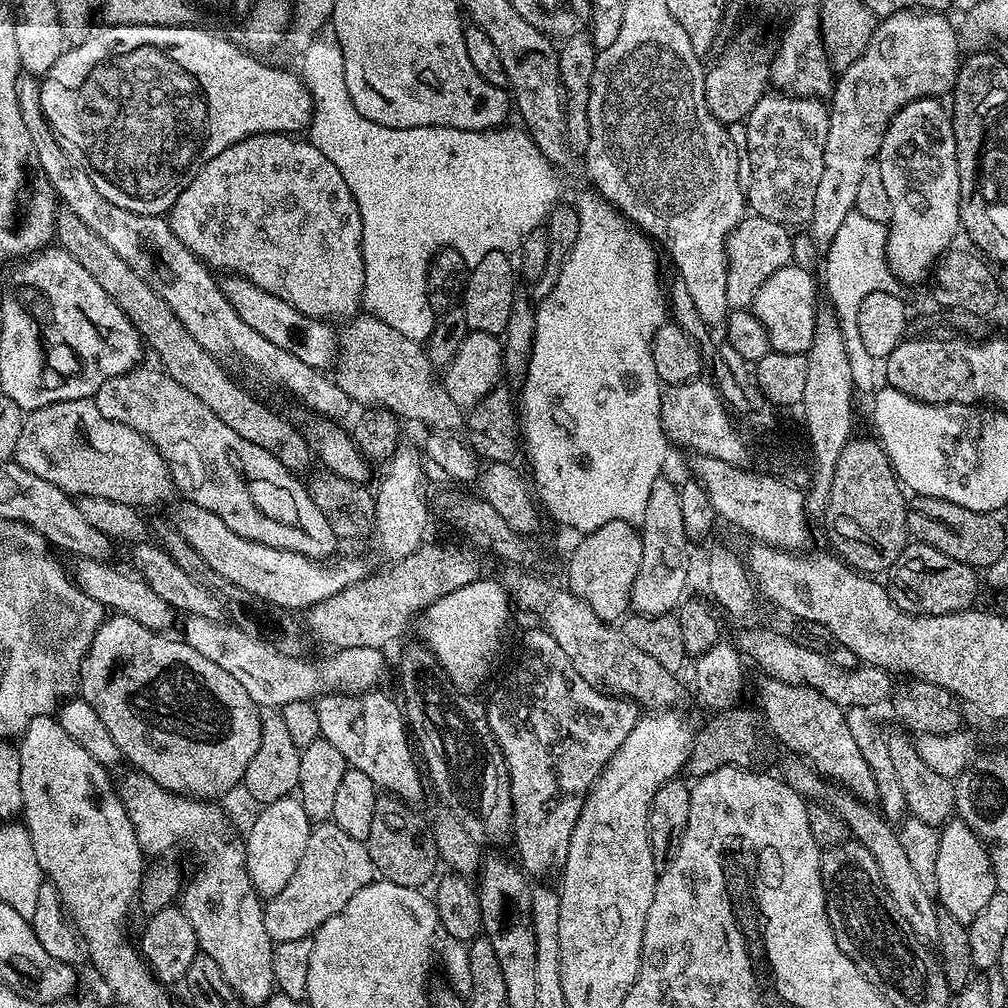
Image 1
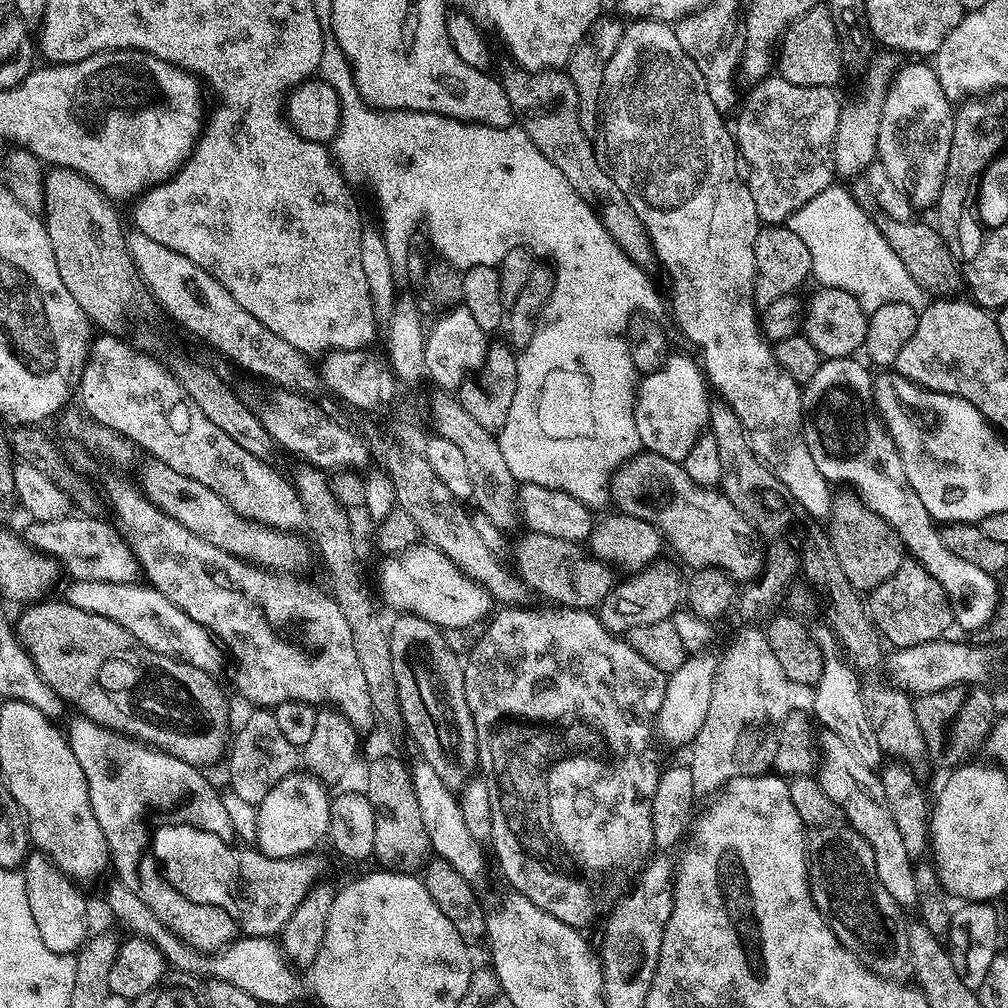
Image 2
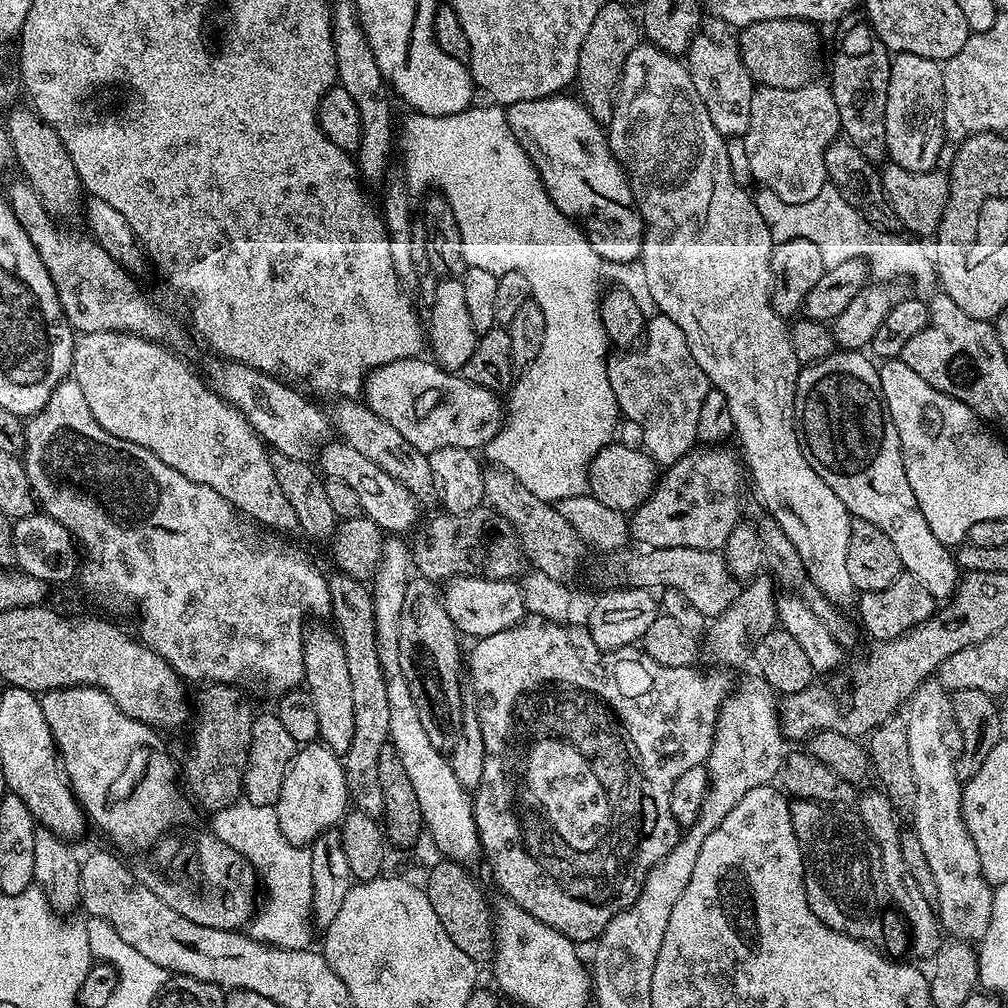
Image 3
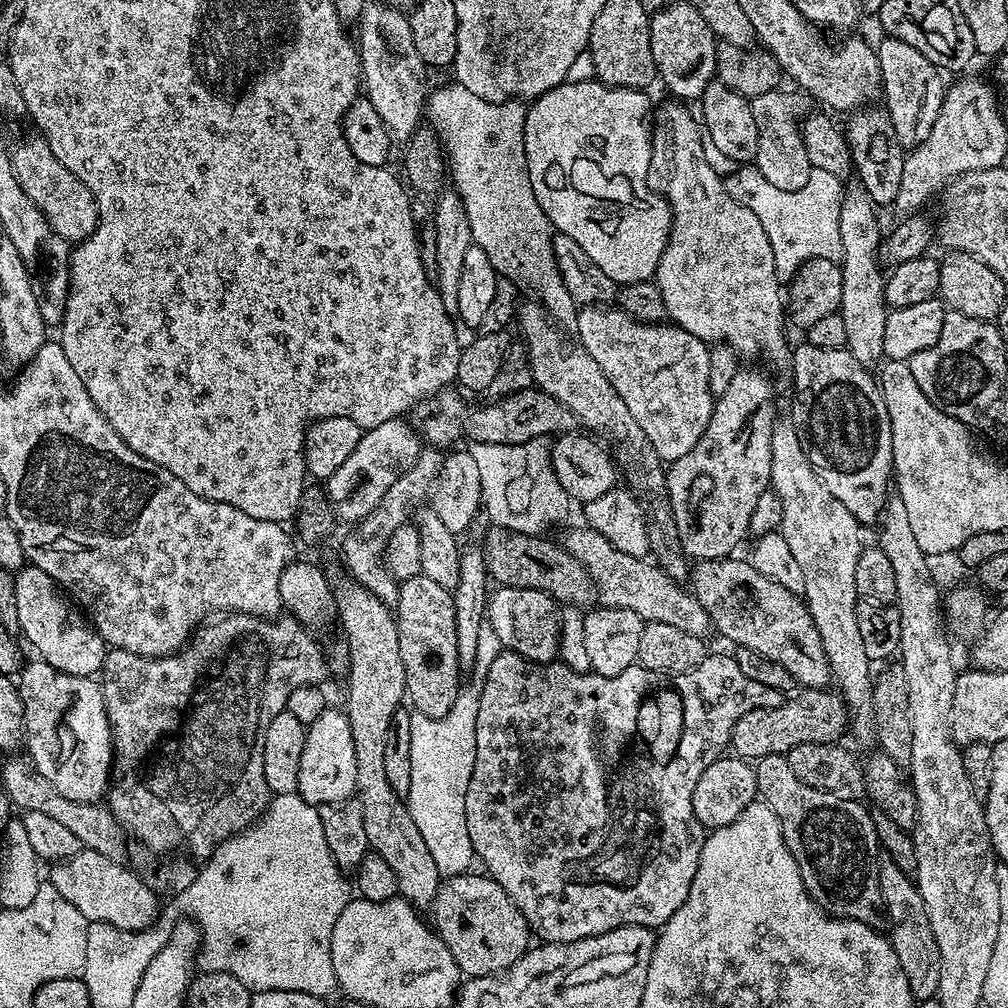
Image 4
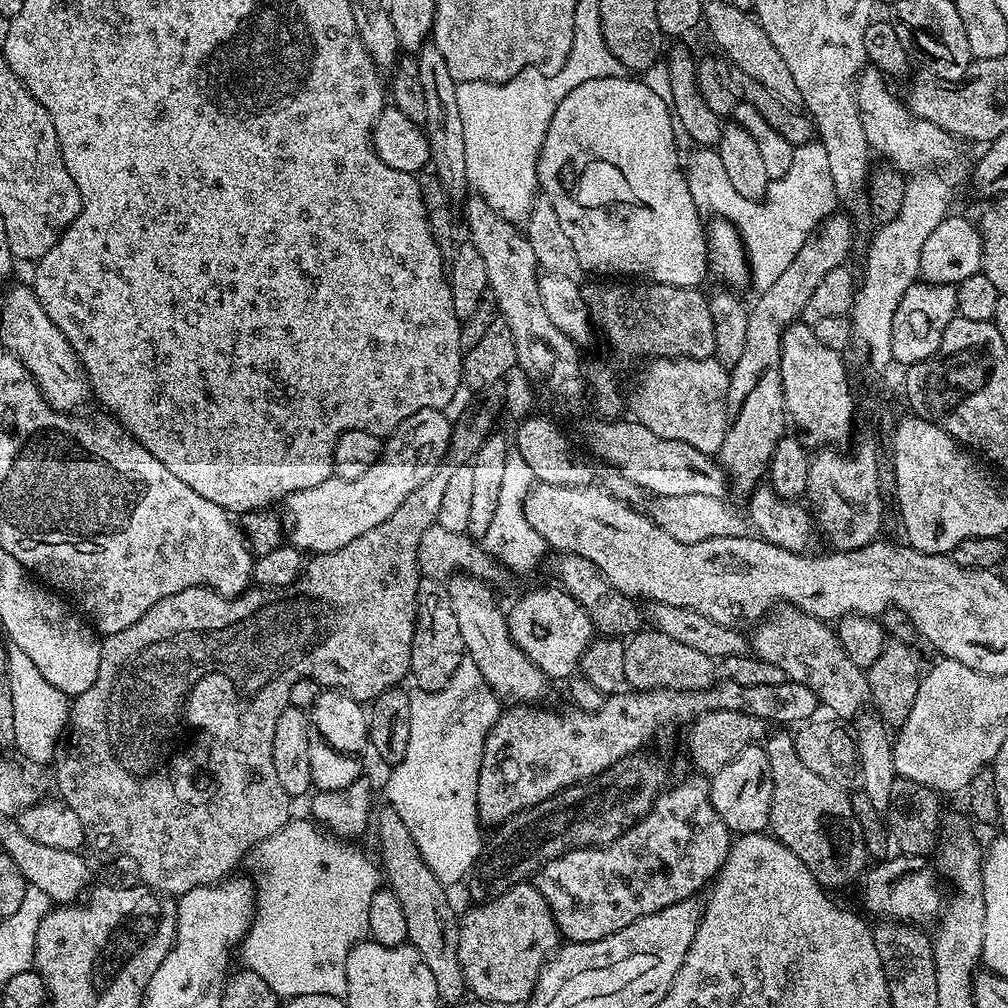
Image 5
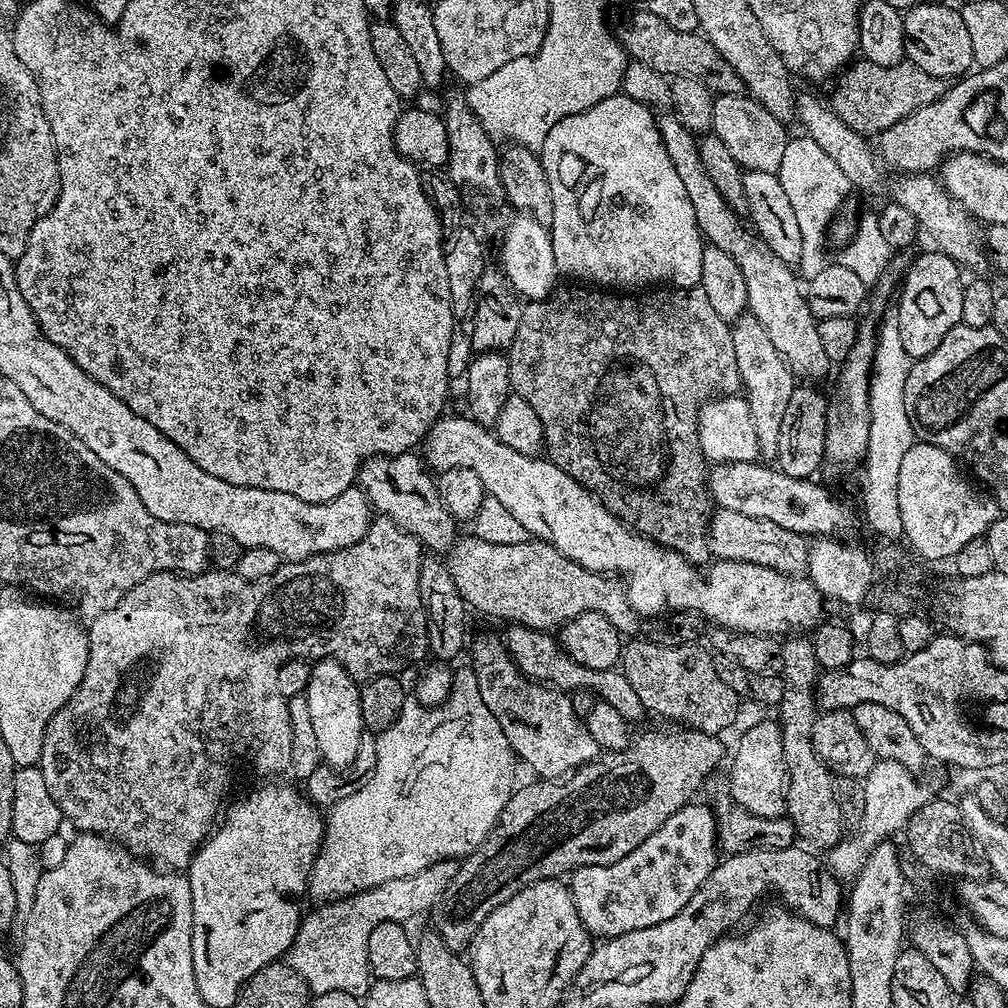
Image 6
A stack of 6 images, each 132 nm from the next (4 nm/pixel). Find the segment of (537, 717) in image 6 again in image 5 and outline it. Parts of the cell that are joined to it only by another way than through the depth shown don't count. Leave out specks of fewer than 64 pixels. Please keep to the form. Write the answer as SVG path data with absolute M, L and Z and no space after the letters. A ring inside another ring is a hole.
M463 574L449 576L446 587L467 659L473 660L478 670L482 670L482 678L490 686L492 693L501 701L511 702L513 705L531 705L533 702L543 701L540 699L550 687L548 675L534 666L534 662L530 662L530 658L526 658L526 654L522 654L522 650L514 642L508 629L505 609L500 609L500 604L492 593L495 591L484 581Z

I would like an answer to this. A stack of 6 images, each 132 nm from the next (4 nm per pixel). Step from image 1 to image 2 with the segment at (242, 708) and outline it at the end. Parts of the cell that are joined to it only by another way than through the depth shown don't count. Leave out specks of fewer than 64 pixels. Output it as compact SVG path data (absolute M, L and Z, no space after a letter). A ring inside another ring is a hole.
M60 598L52 599L25 607L28 609L21 614L20 621L15 621L14 628L24 647L31 652L41 678L71 707L73 704L83 719L121 732L123 736L201 770L207 769L207 764L216 764L219 760L221 763L225 759L234 735L234 723L228 713L228 700L215 675L188 665L186 661L148 649L110 618L79 609Z

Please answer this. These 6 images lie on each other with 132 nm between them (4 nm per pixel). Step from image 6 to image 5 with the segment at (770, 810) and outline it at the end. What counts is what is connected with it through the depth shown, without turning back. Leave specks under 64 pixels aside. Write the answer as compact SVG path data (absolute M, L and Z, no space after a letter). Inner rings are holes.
M759 743L751 744L742 754L722 766L722 770L711 773L710 802L728 827L729 833L764 832L769 827L770 806L772 805L772 779L770 762L766 750Z

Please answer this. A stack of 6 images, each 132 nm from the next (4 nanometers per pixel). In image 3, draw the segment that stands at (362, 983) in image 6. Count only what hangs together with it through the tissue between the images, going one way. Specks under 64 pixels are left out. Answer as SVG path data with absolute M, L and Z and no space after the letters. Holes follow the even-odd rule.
M241 798L235 804L218 810L211 820L211 835L246 857L248 863L256 869L263 891L264 888L268 891L264 905L262 900L249 923L249 936L276 948L308 948L311 945L312 930L314 931L311 851L299 844L291 844L286 834L282 834L282 826L278 826L278 814L273 806L254 806L249 800Z

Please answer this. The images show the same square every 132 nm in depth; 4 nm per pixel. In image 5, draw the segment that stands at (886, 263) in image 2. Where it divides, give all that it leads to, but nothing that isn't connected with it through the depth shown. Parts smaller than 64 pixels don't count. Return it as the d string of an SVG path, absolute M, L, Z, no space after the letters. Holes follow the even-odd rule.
M819 142L795 145L790 170L786 170L782 178L771 181L763 202L742 198L734 190L715 147L696 146L692 150L682 164L690 198L694 198L696 207L705 213L713 212L713 217L729 220L736 226L748 252L751 283L757 284L760 290L768 288L774 278L794 262L794 254L798 254L802 242L806 242L822 219L820 188L828 190L832 187L826 150Z

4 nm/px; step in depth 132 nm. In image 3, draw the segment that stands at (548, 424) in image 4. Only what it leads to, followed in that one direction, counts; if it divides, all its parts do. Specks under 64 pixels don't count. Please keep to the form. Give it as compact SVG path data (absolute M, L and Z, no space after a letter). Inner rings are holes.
M424 359L395 360L368 373L364 377L363 403L378 418L390 422L410 446L425 454L448 446L483 449L504 426L506 408L501 397Z

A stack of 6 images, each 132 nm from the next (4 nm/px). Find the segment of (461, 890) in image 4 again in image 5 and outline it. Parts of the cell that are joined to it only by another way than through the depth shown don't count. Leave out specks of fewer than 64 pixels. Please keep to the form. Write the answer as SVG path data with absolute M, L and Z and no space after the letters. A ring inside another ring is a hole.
M525 882L472 907L476 908L458 920L458 962L462 962L467 991L490 1006L523 1005L532 996L540 971L562 944L546 898L535 883Z

